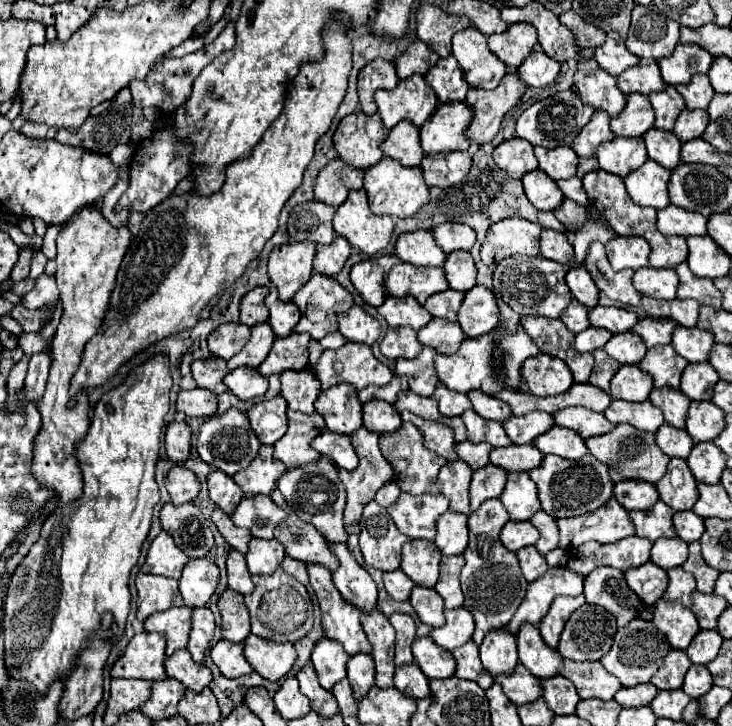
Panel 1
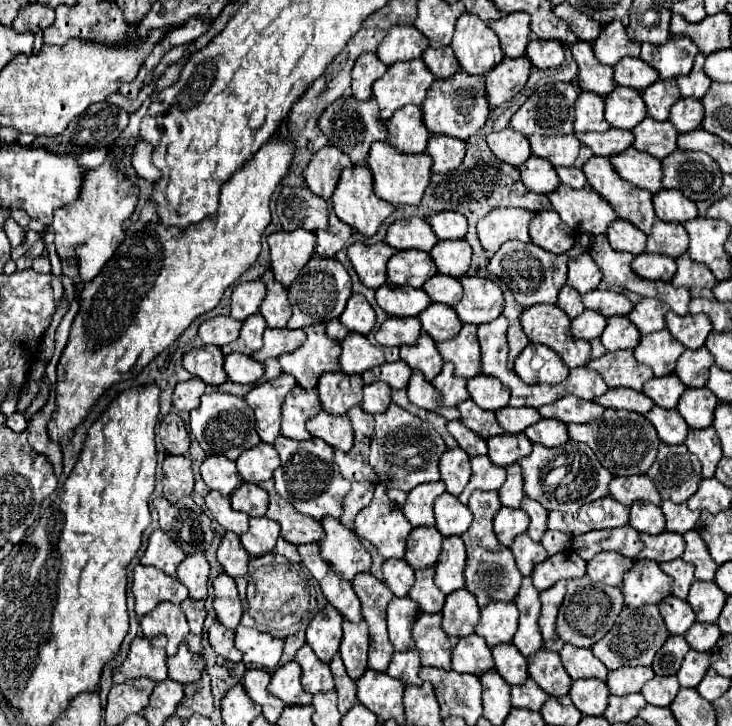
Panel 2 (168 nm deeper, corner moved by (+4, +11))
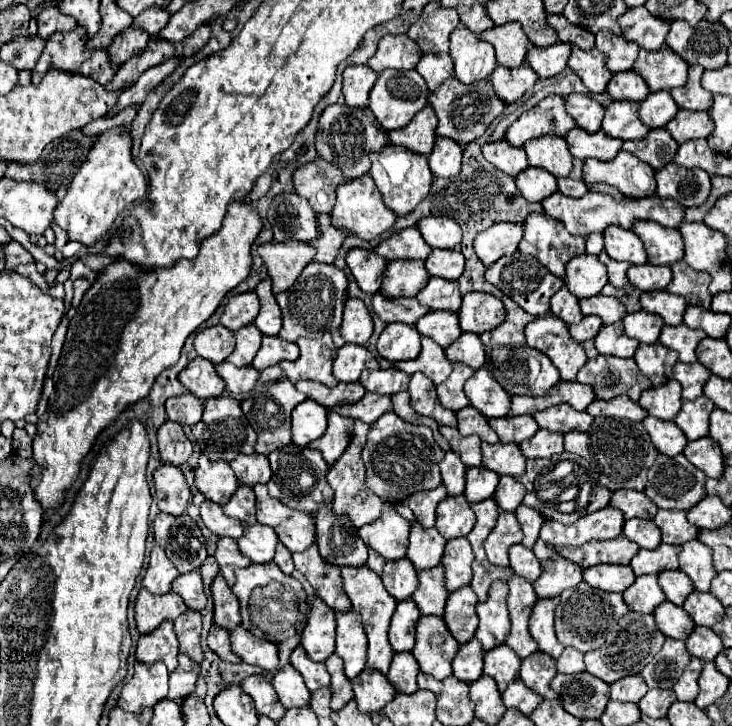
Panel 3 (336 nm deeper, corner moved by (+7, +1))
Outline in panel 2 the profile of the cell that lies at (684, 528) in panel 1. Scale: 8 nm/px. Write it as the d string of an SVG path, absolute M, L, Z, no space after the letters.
M662 500L660 508L666 516L666 530L668 532L684 534L688 530L694 530L694 526L700 518L700 512L694 512L686 504L676 504L672 500Z

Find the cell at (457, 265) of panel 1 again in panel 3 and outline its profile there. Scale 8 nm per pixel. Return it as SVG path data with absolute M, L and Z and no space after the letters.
M433 250L425 260L425 266L431 276L457 280L465 270L465 258L459 250Z

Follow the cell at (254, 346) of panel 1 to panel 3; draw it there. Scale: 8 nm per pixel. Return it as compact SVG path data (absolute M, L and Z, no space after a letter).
M249 324L249 326L243 326L241 330L237 330L235 338L237 338L237 346L235 346L233 354L227 358L227 362L235 364L235 366L249 366L261 346L263 334L253 324Z

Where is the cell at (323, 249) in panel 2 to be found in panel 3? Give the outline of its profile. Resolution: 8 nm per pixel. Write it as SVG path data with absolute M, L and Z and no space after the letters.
M317 214L317 228L319 228L319 238L313 242L313 246L317 248L315 262L333 264L343 242L345 242L345 238L347 238L347 230L335 228L331 224L329 214Z

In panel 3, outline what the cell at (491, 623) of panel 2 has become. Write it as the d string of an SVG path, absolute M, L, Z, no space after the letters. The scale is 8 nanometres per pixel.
M495 582L489 590L489 600L477 606L479 616L479 628L475 632L475 638L481 642L483 650L491 650L495 646L505 644L511 622L507 612L507 584Z

